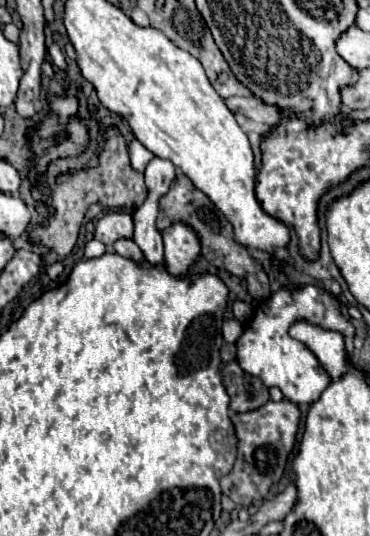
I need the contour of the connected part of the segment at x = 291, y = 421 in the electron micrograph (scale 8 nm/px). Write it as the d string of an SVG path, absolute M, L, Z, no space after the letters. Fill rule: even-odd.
M286 398L280 402L268 400L264 406L260 406L260 410L232 414L232 424L236 428L240 444L238 444L238 458L232 472L220 482L222 492L240 506L250 506L252 502L262 500L270 492L270 488L280 482L284 474L284 468L296 444L300 418L302 414L298 404Z

